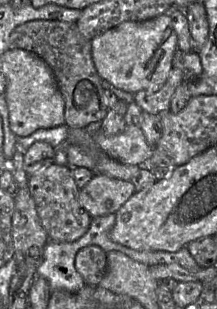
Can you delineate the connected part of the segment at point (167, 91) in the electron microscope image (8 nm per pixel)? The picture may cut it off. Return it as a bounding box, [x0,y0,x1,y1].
[134,67,184,115]

